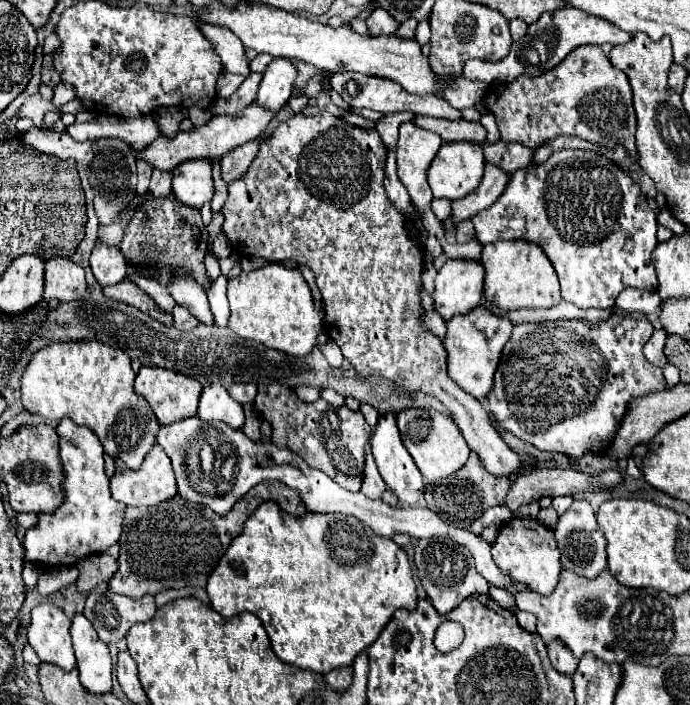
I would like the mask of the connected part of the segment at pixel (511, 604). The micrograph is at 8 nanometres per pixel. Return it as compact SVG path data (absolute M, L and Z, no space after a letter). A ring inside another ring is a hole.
M492 587L492 589L490 589L490 597L492 597L492 599L494 599L498 605L502 605L504 609L510 609L510 611L514 611L514 609L516 609L514 595L512 595L510 591L506 591L506 589Z

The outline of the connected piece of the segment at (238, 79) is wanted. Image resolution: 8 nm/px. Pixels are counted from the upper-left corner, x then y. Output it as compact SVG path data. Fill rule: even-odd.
M222 71L218 77L218 97L230 97L242 81L244 81L242 75L232 75L232 73Z

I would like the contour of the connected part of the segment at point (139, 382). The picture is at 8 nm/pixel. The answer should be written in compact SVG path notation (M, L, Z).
M152 365L140 367L136 381L134 381L134 391L144 395L150 407L154 409L158 421L162 425L170 421L182 421L186 417L194 417L198 409L198 397L202 395L202 385L194 381L192 377L186 377L182 373L174 373L170 369L154 369Z

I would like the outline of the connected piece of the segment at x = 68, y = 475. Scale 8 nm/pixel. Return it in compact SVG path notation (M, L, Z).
M70 417L60 419L56 433L64 471L64 481L60 485L64 501L54 513L38 513L38 523L24 535L26 561L42 567L74 565L88 555L104 553L108 547L118 543L126 511L126 505L114 501L110 495L100 439L90 429L76 425Z

